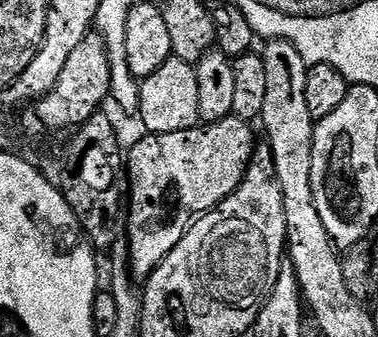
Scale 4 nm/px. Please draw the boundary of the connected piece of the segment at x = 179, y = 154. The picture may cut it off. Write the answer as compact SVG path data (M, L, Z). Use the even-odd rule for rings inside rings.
M230 115L226 116L221 122L216 124L208 124L206 127L196 126L189 130L181 130L173 134L165 134L164 136L157 136L154 134L144 135L144 140L139 140L131 148L131 153L126 153L125 156L125 180L131 183L131 225L127 228L125 239L129 245L129 267L136 277L146 278L154 272L155 267L166 258L173 250L173 246L177 246L177 242L181 242L181 238L187 233L187 229L191 227L193 221L202 216L205 212L210 212L211 209L216 208L222 200L227 196L231 196L237 190L237 186L242 182L247 168L251 164L251 158L255 154L257 147L257 139L255 140L255 132L251 129L252 125L241 119L240 116Z

